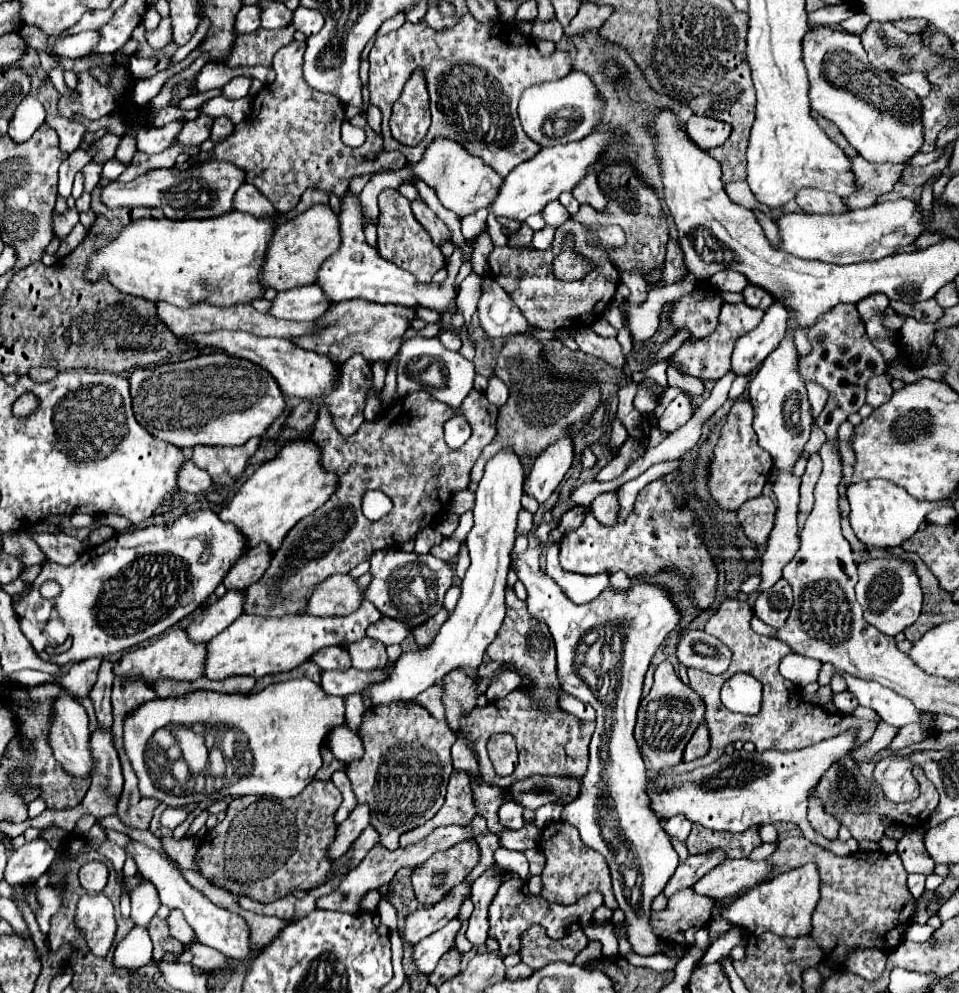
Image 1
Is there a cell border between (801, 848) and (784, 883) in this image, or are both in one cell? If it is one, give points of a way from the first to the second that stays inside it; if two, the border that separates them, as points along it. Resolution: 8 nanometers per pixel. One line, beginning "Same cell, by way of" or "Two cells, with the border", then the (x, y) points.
Two cells, with the border (772, 879), (779, 876), (779, 874), (800, 868), (808, 863), (815, 863), (817, 865), (820, 878), (820, 898), (815, 910), (813, 910), (812, 937)

